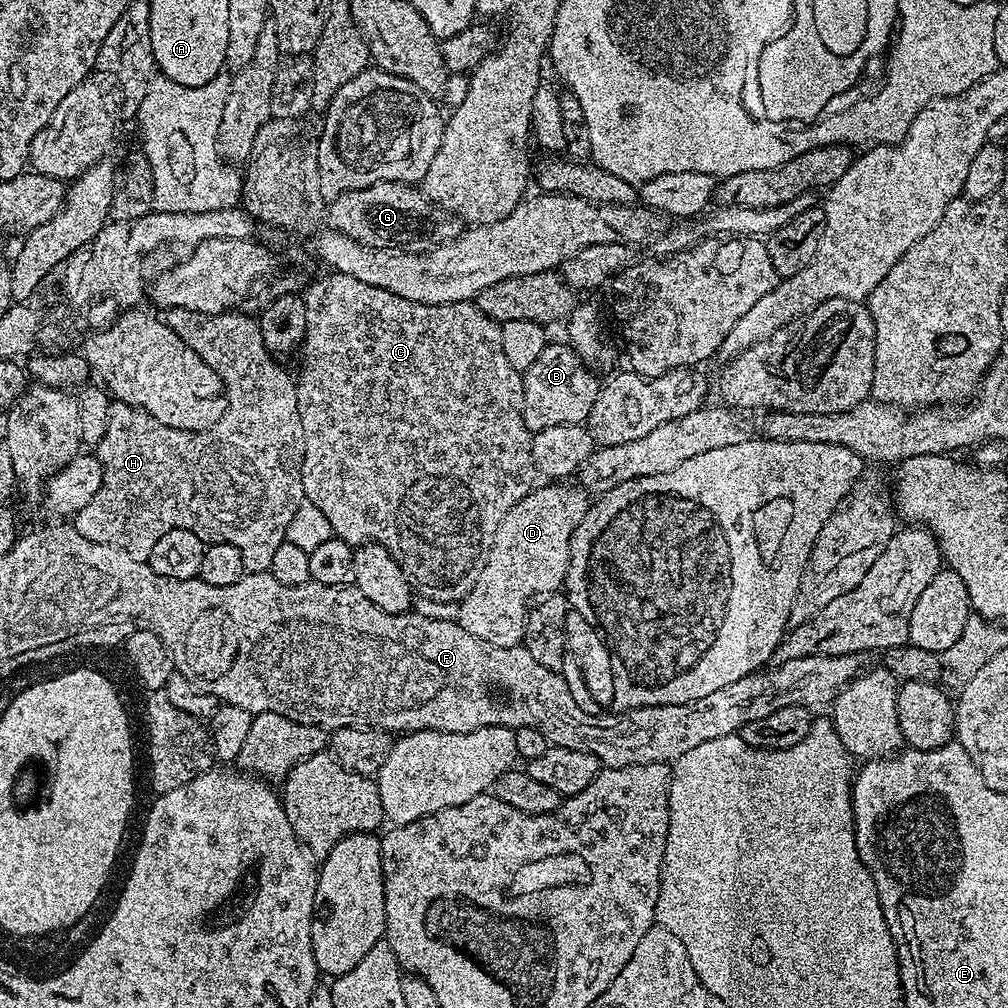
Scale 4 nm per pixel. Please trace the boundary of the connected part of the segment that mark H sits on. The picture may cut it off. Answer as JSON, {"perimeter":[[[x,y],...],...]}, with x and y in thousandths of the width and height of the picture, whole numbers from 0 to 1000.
{"perimeter":[[[168,306],[165,310],[165,319],[179,332],[181,339],[185,339],[185,343],[188,347],[195,349],[218,372],[218,377],[222,381],[222,388],[226,394],[224,407],[220,411],[220,415],[216,415],[216,419],[212,423],[208,423],[199,429],[189,429],[188,427],[177,427],[169,423],[161,423],[161,419],[157,419],[140,405],[118,399],[108,400],[105,431],[93,444],[94,451],[103,464],[103,477],[97,486],[97,490],[93,490],[93,494],[89,494],[89,498],[85,498],[85,502],[81,502],[81,506],[75,509],[73,522],[77,526],[77,530],[81,530],[81,534],[85,534],[89,538],[101,538],[105,542],[120,544],[129,550],[129,554],[137,554],[144,558],[149,554],[153,540],[157,537],[157,534],[160,534],[161,530],[166,530],[174,524],[188,526],[201,536],[203,541],[227,540],[232,542],[240,550],[243,568],[266,567],[272,558],[272,549],[276,547],[276,542],[284,539],[288,514],[292,514],[296,502],[303,499],[304,496],[302,479],[300,478],[302,432],[300,431],[300,415],[296,411],[294,377],[291,370],[289,373],[288,370],[281,369],[273,361],[275,358],[264,345],[257,320],[251,315],[249,317],[248,314],[241,313],[238,308],[227,308],[216,312],[196,312],[192,308]]]}

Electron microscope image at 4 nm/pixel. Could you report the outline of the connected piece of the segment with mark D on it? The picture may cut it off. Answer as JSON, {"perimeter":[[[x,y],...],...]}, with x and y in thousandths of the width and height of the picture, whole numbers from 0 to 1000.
{"perimeter":[[[544,478],[539,482],[541,484],[529,483],[504,507],[502,514],[498,514],[494,526],[483,541],[480,560],[476,563],[470,581],[455,596],[454,617],[466,629],[470,629],[470,633],[478,633],[478,637],[499,643],[513,642],[520,634],[520,615],[524,611],[526,596],[555,588],[563,574],[565,538],[569,526],[573,526],[573,518],[577,518],[583,509],[585,492],[567,478]]]}

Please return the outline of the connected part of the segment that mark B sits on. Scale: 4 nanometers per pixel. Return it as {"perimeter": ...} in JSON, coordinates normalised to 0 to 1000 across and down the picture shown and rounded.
{"perimeter":[[[545,339],[534,351],[530,363],[518,370],[518,415],[527,430],[542,427],[542,423],[579,421],[597,384],[596,374],[563,340]]]}

